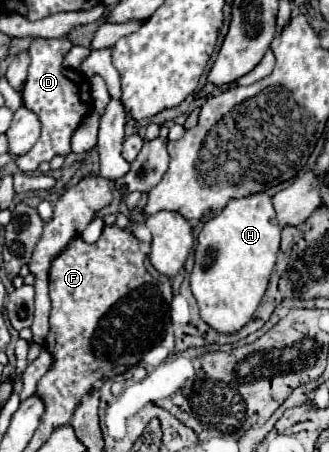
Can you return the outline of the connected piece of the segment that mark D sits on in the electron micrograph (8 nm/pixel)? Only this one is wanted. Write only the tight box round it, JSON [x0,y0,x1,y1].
[16,37,92,173]

